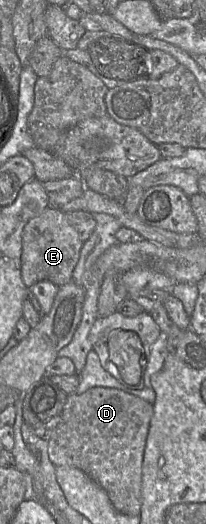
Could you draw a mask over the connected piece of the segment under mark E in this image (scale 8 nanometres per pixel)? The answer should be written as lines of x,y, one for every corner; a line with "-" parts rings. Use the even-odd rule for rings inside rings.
48,206
27,222
22,232
21,275
27,288
40,281
50,281
61,287
72,281
72,274
84,242
68,221
67,214

